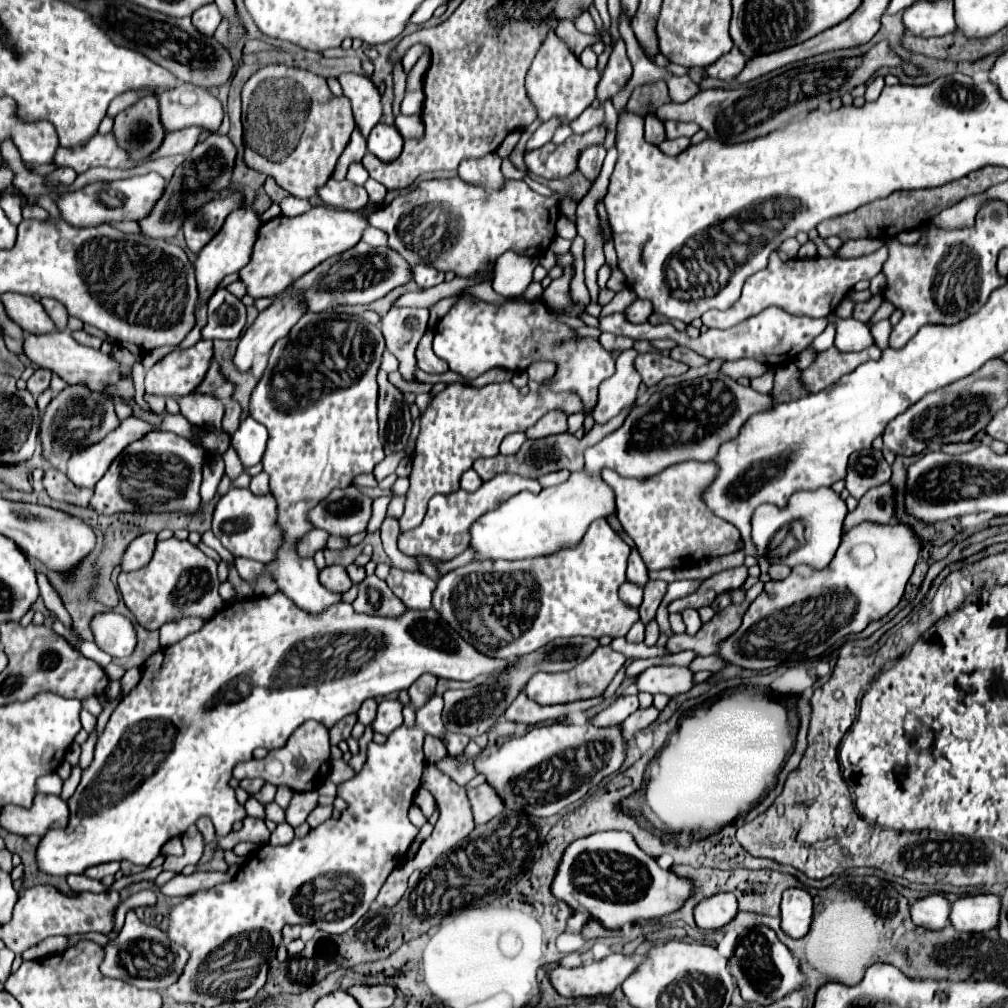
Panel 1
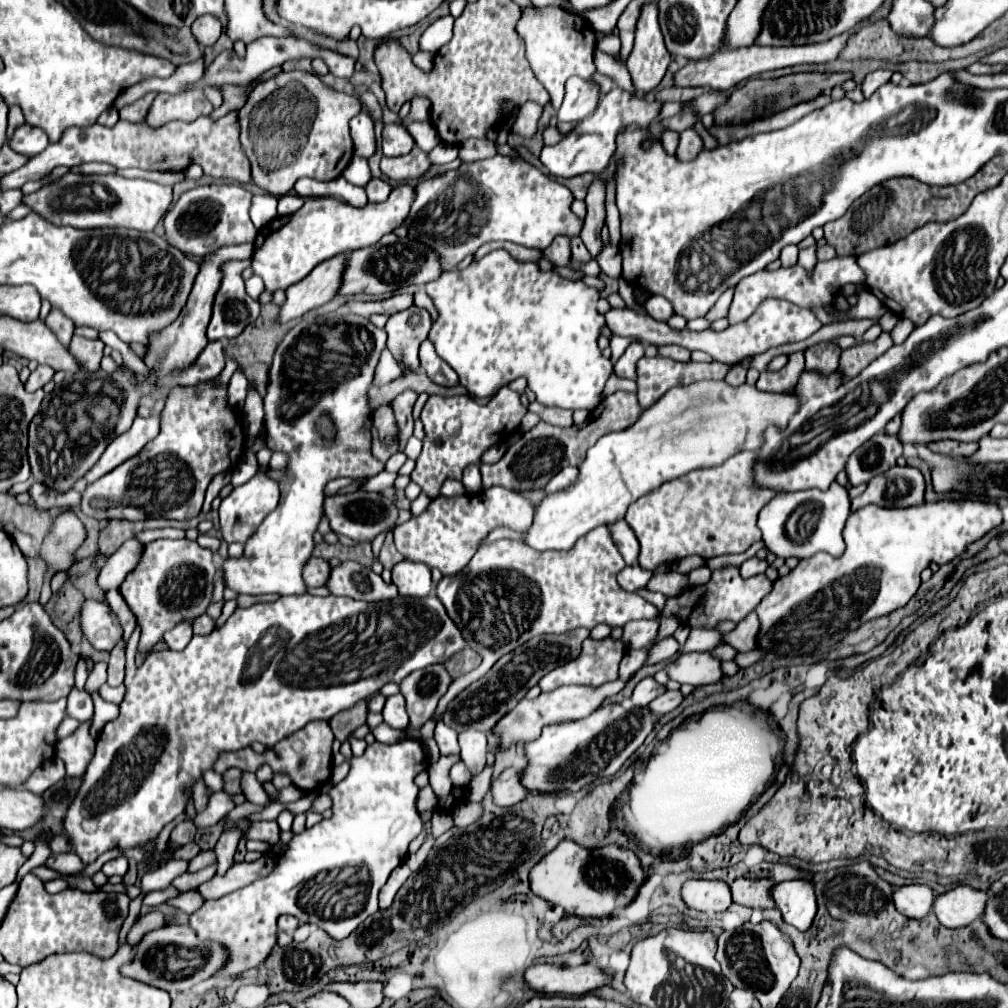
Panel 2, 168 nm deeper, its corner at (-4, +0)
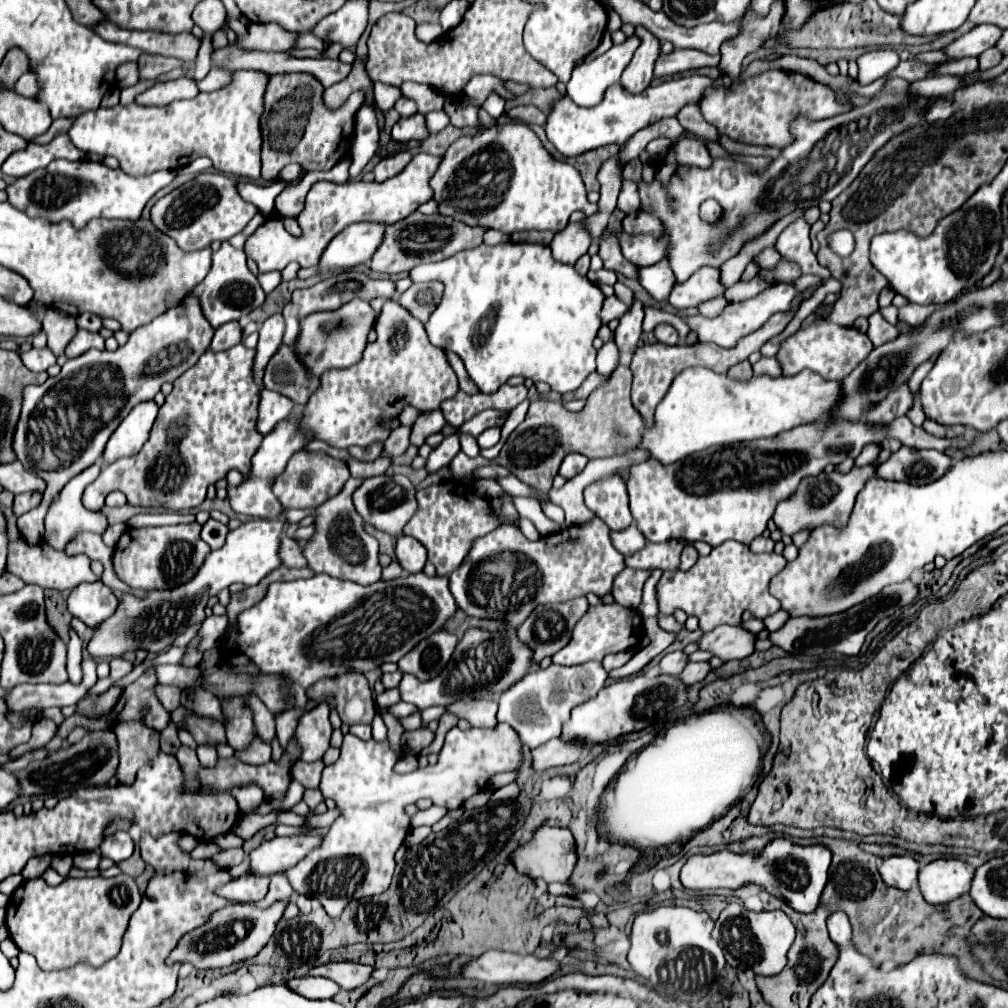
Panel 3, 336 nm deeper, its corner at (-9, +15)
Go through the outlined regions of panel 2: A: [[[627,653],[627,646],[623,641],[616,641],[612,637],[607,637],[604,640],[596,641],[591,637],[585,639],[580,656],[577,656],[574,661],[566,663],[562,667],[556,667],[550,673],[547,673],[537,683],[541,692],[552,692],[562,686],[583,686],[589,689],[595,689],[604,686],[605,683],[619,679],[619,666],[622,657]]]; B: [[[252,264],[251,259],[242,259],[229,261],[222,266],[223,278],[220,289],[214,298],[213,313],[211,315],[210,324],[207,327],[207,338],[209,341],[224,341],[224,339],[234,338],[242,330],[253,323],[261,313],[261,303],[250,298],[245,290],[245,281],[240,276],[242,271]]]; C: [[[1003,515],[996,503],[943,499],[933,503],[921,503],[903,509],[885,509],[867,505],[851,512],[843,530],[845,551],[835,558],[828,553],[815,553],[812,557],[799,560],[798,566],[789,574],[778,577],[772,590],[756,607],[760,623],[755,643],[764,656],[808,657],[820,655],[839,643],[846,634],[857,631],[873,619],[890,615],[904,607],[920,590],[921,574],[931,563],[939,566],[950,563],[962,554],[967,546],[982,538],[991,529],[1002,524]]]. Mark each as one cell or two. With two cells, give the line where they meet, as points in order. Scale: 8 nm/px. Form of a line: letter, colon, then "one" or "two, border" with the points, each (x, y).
A: one
B: one
C: one

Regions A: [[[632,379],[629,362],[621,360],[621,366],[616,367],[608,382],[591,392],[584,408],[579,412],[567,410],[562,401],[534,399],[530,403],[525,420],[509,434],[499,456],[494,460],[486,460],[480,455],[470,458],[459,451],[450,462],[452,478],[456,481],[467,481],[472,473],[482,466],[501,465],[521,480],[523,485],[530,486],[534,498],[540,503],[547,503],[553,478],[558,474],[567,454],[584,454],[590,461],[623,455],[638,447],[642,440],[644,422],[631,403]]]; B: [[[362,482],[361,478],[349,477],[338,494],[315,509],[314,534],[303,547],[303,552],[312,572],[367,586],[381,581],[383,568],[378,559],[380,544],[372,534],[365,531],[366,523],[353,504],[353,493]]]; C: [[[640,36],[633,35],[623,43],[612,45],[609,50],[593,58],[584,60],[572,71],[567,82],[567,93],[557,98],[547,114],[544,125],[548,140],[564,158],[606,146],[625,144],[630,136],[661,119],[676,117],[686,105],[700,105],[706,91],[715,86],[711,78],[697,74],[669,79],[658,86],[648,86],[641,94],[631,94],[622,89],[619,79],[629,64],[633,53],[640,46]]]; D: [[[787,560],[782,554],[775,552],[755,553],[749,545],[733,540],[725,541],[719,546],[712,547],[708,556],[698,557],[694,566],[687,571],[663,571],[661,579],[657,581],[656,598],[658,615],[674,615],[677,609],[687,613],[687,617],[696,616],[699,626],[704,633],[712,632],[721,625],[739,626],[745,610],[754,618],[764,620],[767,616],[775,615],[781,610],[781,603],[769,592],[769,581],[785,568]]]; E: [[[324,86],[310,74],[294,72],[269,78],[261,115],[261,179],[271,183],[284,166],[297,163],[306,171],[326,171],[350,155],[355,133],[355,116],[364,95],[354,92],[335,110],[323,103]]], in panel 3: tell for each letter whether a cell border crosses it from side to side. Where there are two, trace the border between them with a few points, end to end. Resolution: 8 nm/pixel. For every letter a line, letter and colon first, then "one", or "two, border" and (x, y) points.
A: one
B: one
C: two, border (617, 83), (615, 82), (609, 86), (595, 105), (578, 105), (566, 94)
D: one
E: one

